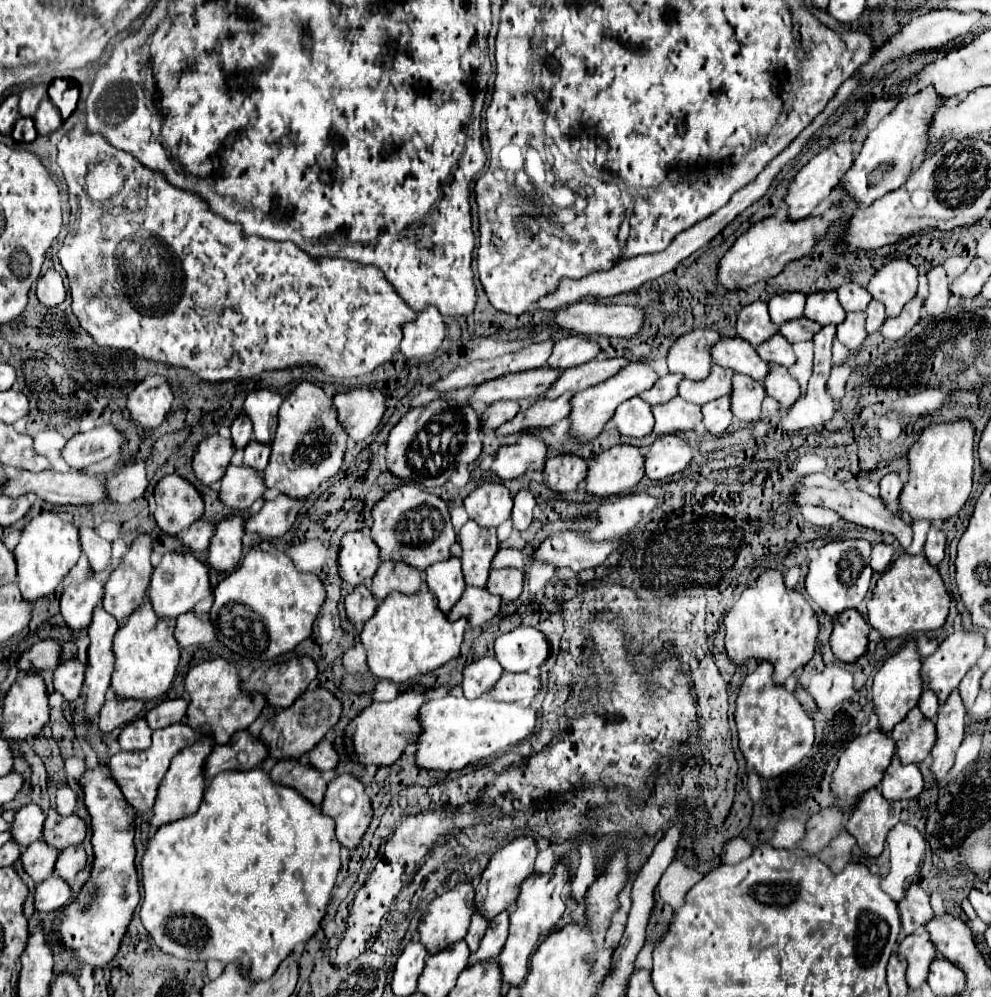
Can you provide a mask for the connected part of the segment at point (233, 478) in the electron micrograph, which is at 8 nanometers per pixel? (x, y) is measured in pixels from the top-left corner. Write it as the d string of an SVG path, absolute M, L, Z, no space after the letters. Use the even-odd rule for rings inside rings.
M229 465L227 473L221 479L219 487L219 497L221 501L235 509L235 511L245 511L249 509L263 493L267 491L265 479L259 471L247 465Z

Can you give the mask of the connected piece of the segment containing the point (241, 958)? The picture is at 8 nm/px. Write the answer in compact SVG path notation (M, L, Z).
M261 767L219 773L205 789L199 811L159 827L141 861L145 889L141 921L155 945L177 959L239 961L253 981L269 979L295 945L319 929L341 867L333 819L295 791L275 787L267 775Z

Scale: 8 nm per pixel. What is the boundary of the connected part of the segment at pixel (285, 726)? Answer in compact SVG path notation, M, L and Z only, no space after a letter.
M323 685L315 687L313 691L305 691L291 707L281 709L275 717L275 721L267 723L259 735L261 741L265 741L271 747L271 755L275 759L301 759L303 755L307 755L307 751L311 751L311 747L315 747L315 743L319 743L329 729L333 729L341 717L341 701Z

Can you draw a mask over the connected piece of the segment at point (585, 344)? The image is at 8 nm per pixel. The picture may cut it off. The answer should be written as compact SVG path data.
M569 335L555 341L553 353L547 365L555 369L569 369L569 367L577 367L593 361L599 353L601 353L599 343L585 339L581 335Z

